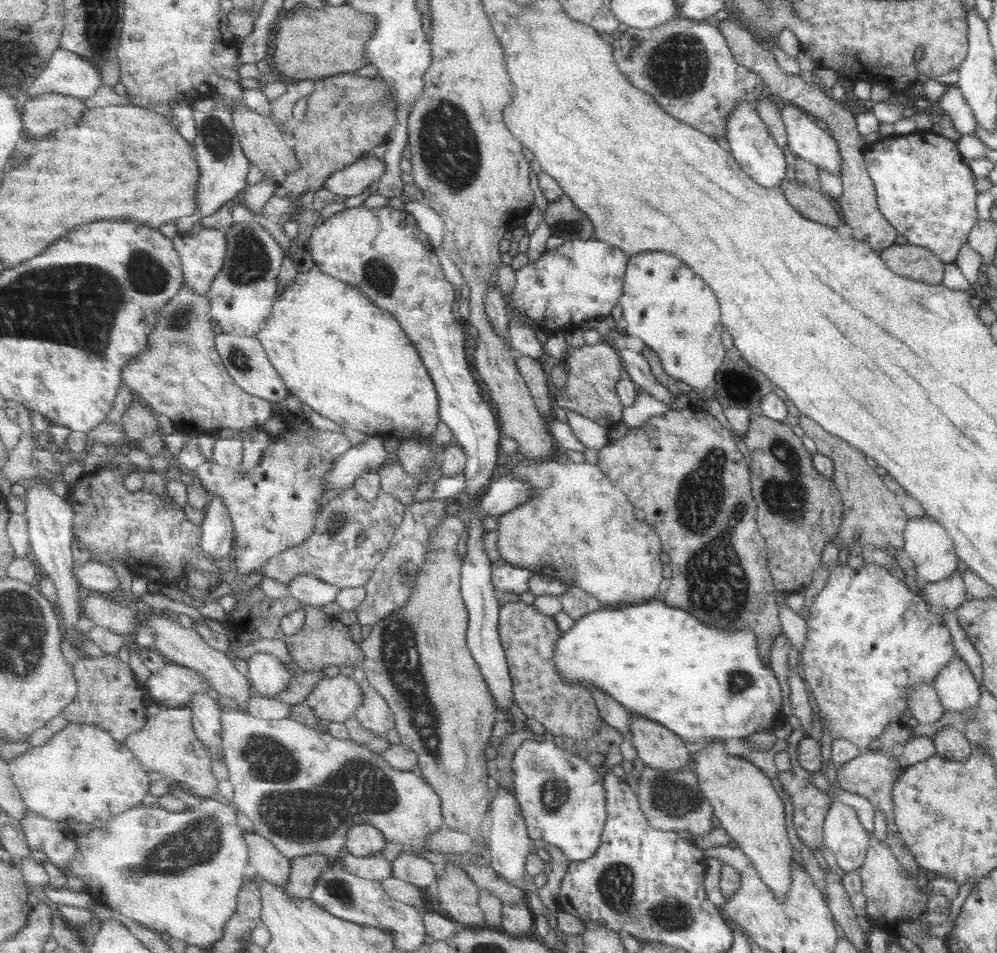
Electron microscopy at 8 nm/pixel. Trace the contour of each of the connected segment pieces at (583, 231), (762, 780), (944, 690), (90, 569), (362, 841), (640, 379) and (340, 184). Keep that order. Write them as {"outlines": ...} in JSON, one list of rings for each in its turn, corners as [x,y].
{"outlines":[[[[567,194],[560,200],[549,202],[545,221],[552,234],[565,239],[588,239],[597,236],[595,224],[580,210]]],[[[720,739],[710,740],[708,744],[702,749],[702,752],[694,757],[703,795],[710,801],[713,813],[721,822],[721,828],[730,835],[732,840],[738,843],[741,851],[750,857],[754,868],[757,868],[757,871],[760,872],[761,879],[765,881],[766,886],[774,893],[774,896],[783,900],[790,892],[791,862],[793,862],[792,856],[794,856],[793,847],[786,832],[784,801],[776,793],[771,779],[760,768],[742,760],[742,758],[726,754],[724,744],[720,742]]],[[[957,652],[936,675],[933,688],[946,711],[977,709],[980,702],[981,684],[974,679],[968,665]]],[[[90,560],[85,564],[76,565],[76,573],[80,585],[99,594],[111,595],[120,589],[120,578],[114,568],[103,563]]],[[[356,824],[350,829],[347,852],[356,856],[376,856],[386,848],[384,832],[373,824]]],[[[628,347],[618,349],[618,352],[623,358],[627,372],[632,376],[631,379],[640,386],[640,389],[645,389],[666,404],[672,404],[675,401],[677,396],[658,380],[653,366],[643,353],[634,352]]],[[[375,155],[362,157],[352,166],[334,173],[325,184],[325,188],[335,194],[355,197],[364,194],[368,186],[377,183],[387,174],[387,162]]]]}

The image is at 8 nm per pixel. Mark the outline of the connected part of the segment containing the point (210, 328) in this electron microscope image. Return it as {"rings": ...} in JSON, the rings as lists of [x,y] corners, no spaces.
{"rings":[[[187,284],[182,292],[162,310],[157,327],[150,336],[150,348],[125,368],[125,383],[158,414],[167,415],[174,423],[176,431],[201,435],[230,428],[236,432],[262,427],[275,416],[272,401],[246,392],[242,385],[230,374],[217,347],[219,327],[213,318],[213,303],[208,295],[195,292]]]}

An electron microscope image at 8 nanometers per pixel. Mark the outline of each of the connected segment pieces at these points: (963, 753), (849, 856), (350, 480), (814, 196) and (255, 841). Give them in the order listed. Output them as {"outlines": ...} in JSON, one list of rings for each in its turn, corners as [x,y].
{"outlines":[[[[951,726],[942,727],[932,736],[936,755],[945,760],[964,761],[971,756],[973,747],[964,734]]],[[[835,801],[823,822],[823,844],[834,854],[844,872],[858,871],[866,860],[870,835],[864,830],[856,811]]],[[[371,436],[362,444],[356,445],[350,452],[341,456],[335,467],[327,474],[327,489],[354,487],[356,481],[367,472],[378,471],[394,455],[383,447],[383,436]]],[[[794,181],[781,182],[781,186],[787,201],[800,215],[816,223],[838,229],[840,227],[840,216],[836,206],[828,201],[820,191],[808,188]]],[[[246,831],[246,841],[250,845],[252,872],[260,873],[272,884],[288,886],[293,873],[293,860],[260,834]]]]}

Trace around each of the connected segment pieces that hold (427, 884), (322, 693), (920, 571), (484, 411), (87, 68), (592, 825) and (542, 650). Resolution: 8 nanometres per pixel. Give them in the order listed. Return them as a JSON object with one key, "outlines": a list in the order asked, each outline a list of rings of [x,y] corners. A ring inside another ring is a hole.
{"outlines":[[[[402,852],[393,862],[394,877],[434,891],[438,885],[436,864],[414,852]]],[[[340,674],[322,679],[307,701],[325,722],[345,723],[362,706],[364,694],[355,677]]],[[[931,516],[909,518],[903,532],[903,538],[905,540],[903,548],[910,560],[914,562],[916,576],[918,576],[918,581],[922,581],[922,584],[946,580],[952,577],[954,571],[958,569],[959,559],[948,531]]],[[[364,204],[354,209],[346,209],[332,218],[325,220],[313,234],[311,252],[316,266],[322,272],[336,276],[364,292],[382,308],[394,312],[394,316],[401,321],[405,331],[413,343],[417,345],[422,359],[429,368],[441,395],[441,417],[453,431],[457,444],[464,447],[469,461],[465,475],[468,479],[467,493],[470,498],[484,496],[486,490],[493,483],[494,470],[502,454],[502,438],[505,436],[499,419],[499,414],[490,400],[484,398],[480,384],[476,382],[470,362],[468,362],[468,347],[466,346],[466,330],[454,316],[457,288],[449,281],[443,267],[441,257],[436,253],[429,234],[422,230],[420,223],[408,210],[396,210],[390,206],[370,209]]],[[[62,47],[34,82],[36,94],[58,93],[84,101],[98,94],[102,86],[105,86],[105,81],[94,61]]],[[[533,738],[523,742],[522,746],[520,746],[520,748],[517,750],[513,769],[516,773],[516,793],[519,801],[521,802],[521,805],[523,806],[523,814],[527,819],[527,825],[529,826],[529,836],[533,840],[546,841],[547,843],[559,847],[564,852],[565,856],[570,859],[570,861],[584,861],[592,859],[594,856],[596,856],[597,852],[600,850],[600,848],[602,848],[606,830],[605,828],[609,822],[609,809],[607,808],[609,791],[606,788],[606,774],[598,772],[597,768],[589,760],[586,760],[585,757],[582,757],[578,754],[572,754],[572,752],[567,752],[566,750],[558,747],[556,742],[553,740],[545,740],[539,742]]],[[[522,601],[508,602],[501,608],[500,633],[509,658],[511,675],[516,684],[516,702],[529,716],[543,725],[547,731],[563,738],[572,737],[578,740],[590,740],[599,734],[603,725],[601,710],[591,690],[581,685],[581,680],[567,680],[556,664],[556,650],[563,633],[558,622],[552,616],[547,616],[538,610],[535,604],[526,607]]]]}

